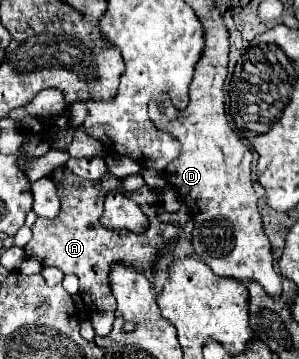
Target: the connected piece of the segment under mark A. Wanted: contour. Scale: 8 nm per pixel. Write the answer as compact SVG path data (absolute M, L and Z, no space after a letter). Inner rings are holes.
M56 167L54 173L50 173L50 179L58 187L58 197L62 203L60 215L54 219L42 219L38 217L34 227L32 227L32 239L24 247L24 253L28 259L36 259L42 265L52 265L62 269L64 273L74 273L80 279L80 297L84 301L84 307L90 315L92 327L96 335L104 337L112 329L114 321L114 311L116 311L116 299L110 291L110 265L114 261L128 263L146 275L152 271L152 263L158 259L164 247L176 243L178 239L178 229L174 225L166 225L158 221L158 208L160 201L156 193L144 185L134 193L126 192L118 179L108 175L102 181L84 181L76 177L68 167ZM110 189L121 189L121 191L136 203L142 203L142 211L148 215L149 227L144 235L136 235L128 229L104 229L100 225L100 215L102 215L102 199Z

